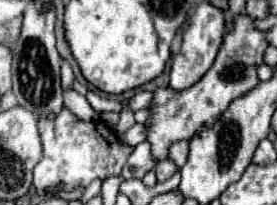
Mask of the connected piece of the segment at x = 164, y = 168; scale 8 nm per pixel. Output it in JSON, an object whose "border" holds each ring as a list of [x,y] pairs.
{"border":[[[163,160],[157,164],[155,172],[157,172],[157,182],[165,182],[167,178],[173,176],[173,172],[177,170],[177,166],[171,162],[171,160]]]}

